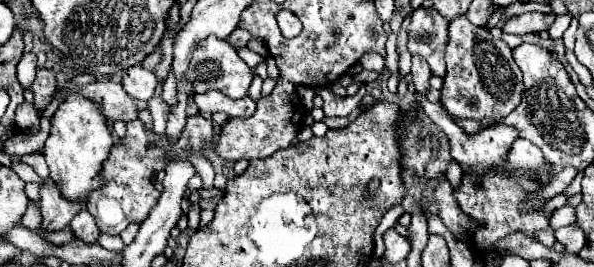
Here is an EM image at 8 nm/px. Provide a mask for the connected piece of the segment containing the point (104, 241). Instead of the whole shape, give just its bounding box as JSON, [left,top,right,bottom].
[98,235,124,251]

